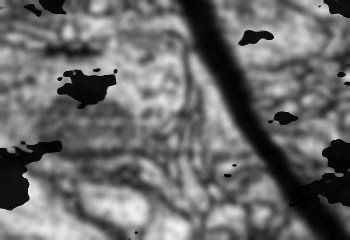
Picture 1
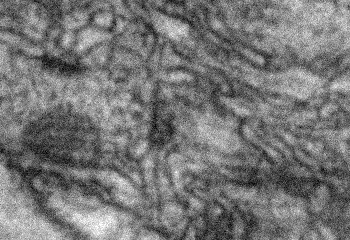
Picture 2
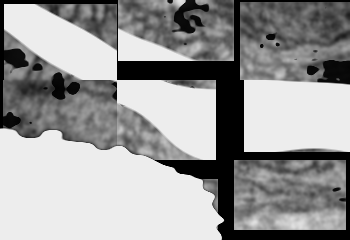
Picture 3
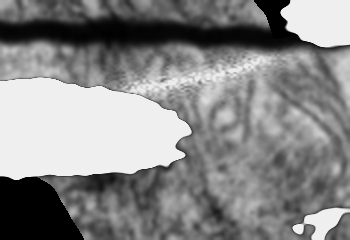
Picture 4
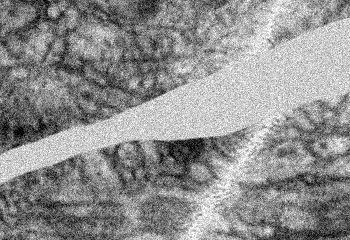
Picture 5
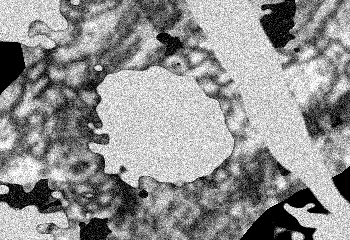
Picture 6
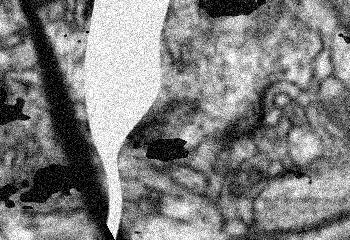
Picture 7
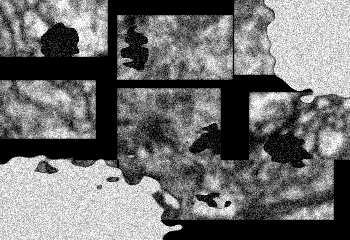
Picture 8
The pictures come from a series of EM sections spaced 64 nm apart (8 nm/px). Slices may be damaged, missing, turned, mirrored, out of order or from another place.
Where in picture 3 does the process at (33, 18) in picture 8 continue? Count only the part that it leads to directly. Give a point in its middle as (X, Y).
(86, 12)

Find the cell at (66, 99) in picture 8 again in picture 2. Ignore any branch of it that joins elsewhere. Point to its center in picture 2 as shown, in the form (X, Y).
(121, 188)

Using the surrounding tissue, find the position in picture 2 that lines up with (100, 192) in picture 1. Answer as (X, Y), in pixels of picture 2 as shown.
(65, 196)

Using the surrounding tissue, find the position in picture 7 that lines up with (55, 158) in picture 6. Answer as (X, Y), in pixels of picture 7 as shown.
(274, 163)

